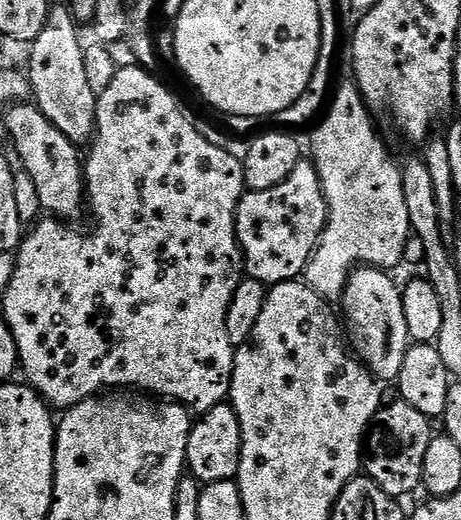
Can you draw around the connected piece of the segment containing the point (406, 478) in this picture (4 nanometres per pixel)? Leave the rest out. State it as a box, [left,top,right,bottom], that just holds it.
[362,399,434,499]

